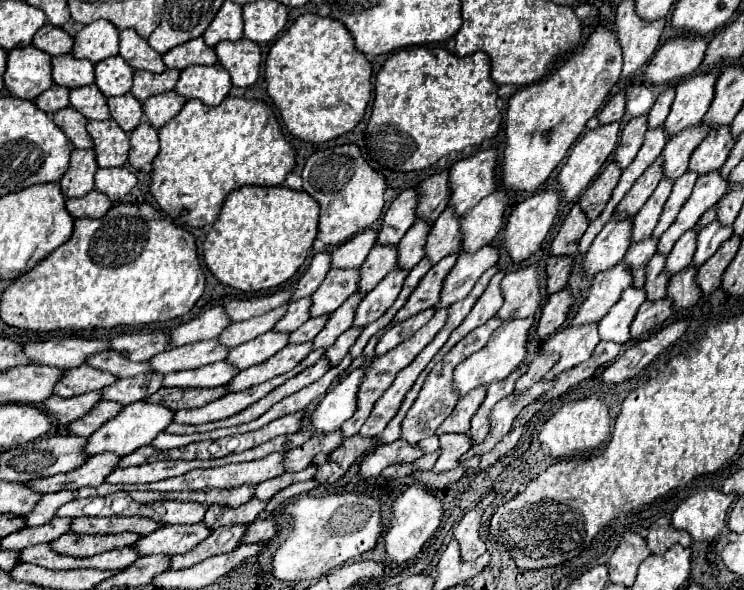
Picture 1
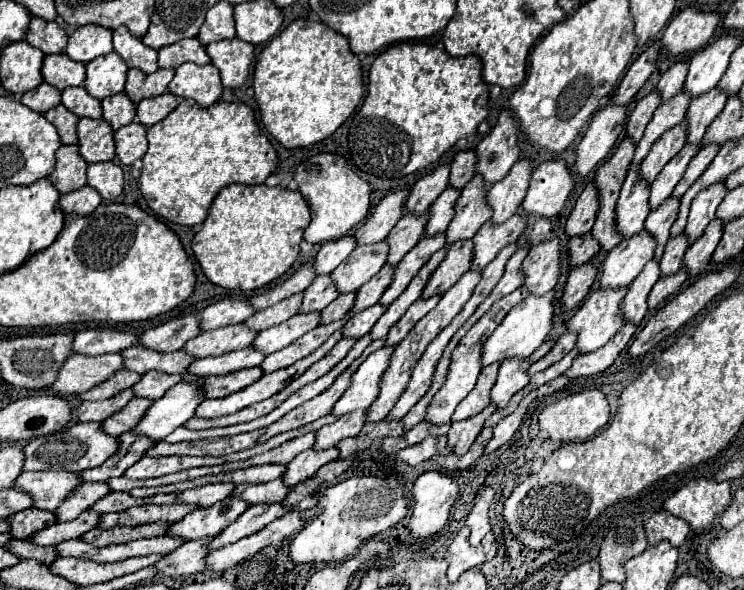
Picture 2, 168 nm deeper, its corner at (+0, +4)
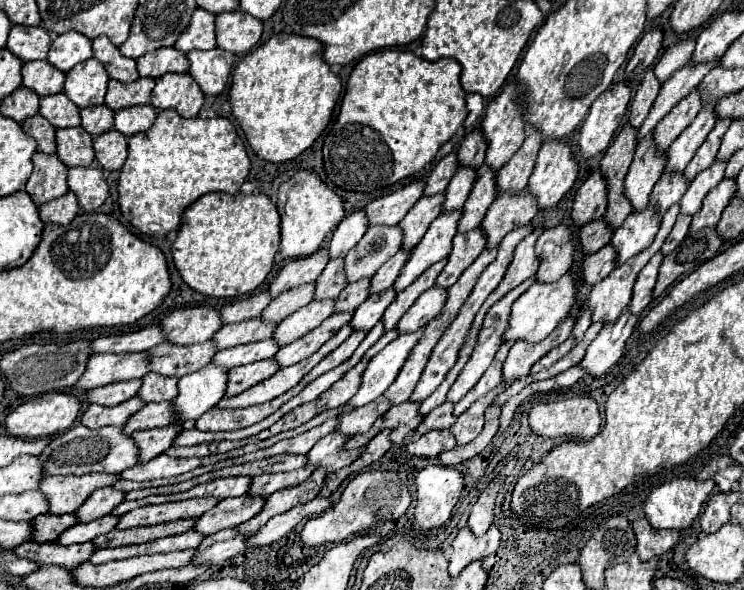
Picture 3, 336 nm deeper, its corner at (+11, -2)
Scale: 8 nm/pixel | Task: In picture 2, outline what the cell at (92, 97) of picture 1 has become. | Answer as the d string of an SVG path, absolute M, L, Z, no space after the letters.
M76 86L76 88L66 88L62 92L62 104L72 110L74 114L78 114L80 118L82 116L88 116L88 118L102 118L102 112L100 112L100 102L90 96L82 86Z

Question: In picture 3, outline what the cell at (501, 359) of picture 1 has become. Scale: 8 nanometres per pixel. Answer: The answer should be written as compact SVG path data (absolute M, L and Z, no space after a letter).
M567 272L557 282L533 282L527 288L527 292L523 292L513 304L509 328L505 332L505 340L529 340L531 344L541 342L569 314L571 306L575 304L575 296L577 296L577 286L575 286L575 274L573 272Z

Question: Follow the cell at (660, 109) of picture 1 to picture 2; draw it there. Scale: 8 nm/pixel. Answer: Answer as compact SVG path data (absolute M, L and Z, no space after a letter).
M676 62L672 68L668 68L662 74L662 78L658 82L658 92L660 92L662 102L668 102L672 96L676 96L682 90L686 72L688 72L688 64L686 62Z

